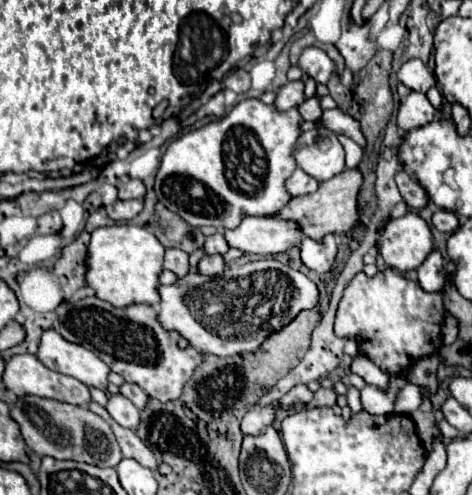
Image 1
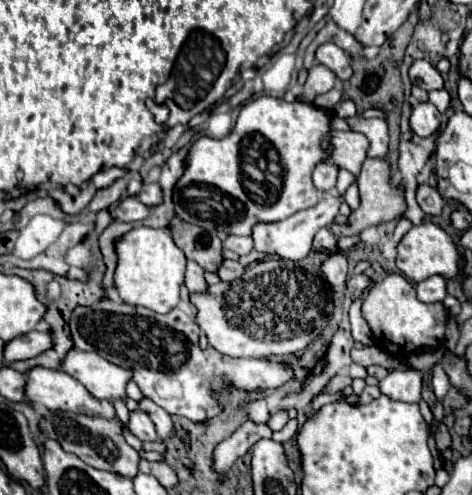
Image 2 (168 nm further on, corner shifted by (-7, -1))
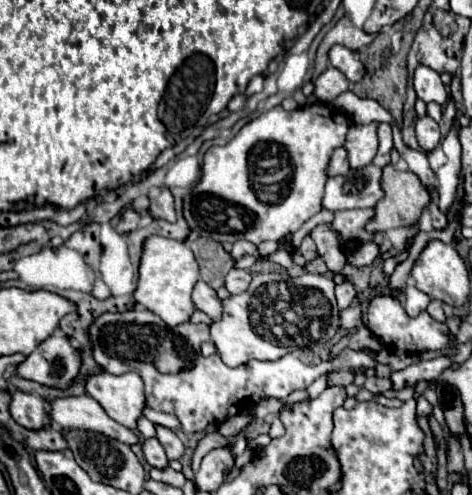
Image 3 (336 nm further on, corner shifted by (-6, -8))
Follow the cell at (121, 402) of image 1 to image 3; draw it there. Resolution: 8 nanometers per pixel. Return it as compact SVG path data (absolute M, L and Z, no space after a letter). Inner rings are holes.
M148 438L142 442L142 450L144 450L144 456L148 460L150 466L156 466L156 468L164 468L168 466L168 458L164 454L164 448L162 444L158 442L158 438Z

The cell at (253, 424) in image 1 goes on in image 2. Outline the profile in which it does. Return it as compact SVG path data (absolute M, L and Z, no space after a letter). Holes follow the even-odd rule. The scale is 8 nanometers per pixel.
M245 421L239 429L233 431L227 439L223 439L213 451L213 469L223 475L231 469L235 459L241 459L259 439L271 437L271 429L267 425L257 425L253 421Z

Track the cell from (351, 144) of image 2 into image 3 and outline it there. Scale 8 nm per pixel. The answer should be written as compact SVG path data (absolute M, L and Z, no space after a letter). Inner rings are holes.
M352 124L344 148L348 152L350 168L364 168L372 162L378 150L378 136L376 136L378 124Z

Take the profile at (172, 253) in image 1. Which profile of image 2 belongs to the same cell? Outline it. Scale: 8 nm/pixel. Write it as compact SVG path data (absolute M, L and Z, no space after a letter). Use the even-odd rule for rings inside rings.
M187 261L187 273L185 273L185 285L189 293L205 293L207 291L207 281L203 277L203 269L195 265L195 261Z

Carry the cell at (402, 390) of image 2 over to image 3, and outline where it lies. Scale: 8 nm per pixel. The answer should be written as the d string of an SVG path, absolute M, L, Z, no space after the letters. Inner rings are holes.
M446 356L440 358L432 358L432 360L424 360L418 364L412 364L400 372L392 372L390 382L392 382L392 390L400 392L408 386L414 386L416 382L428 382L428 380L436 380L452 362Z

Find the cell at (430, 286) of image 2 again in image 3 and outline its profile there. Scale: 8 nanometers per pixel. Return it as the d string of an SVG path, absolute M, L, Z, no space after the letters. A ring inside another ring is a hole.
M412 284L406 286L406 304L404 304L404 308L406 308L408 316L418 316L422 310L426 310L430 300L432 298L426 292L418 290L416 286L412 286Z

